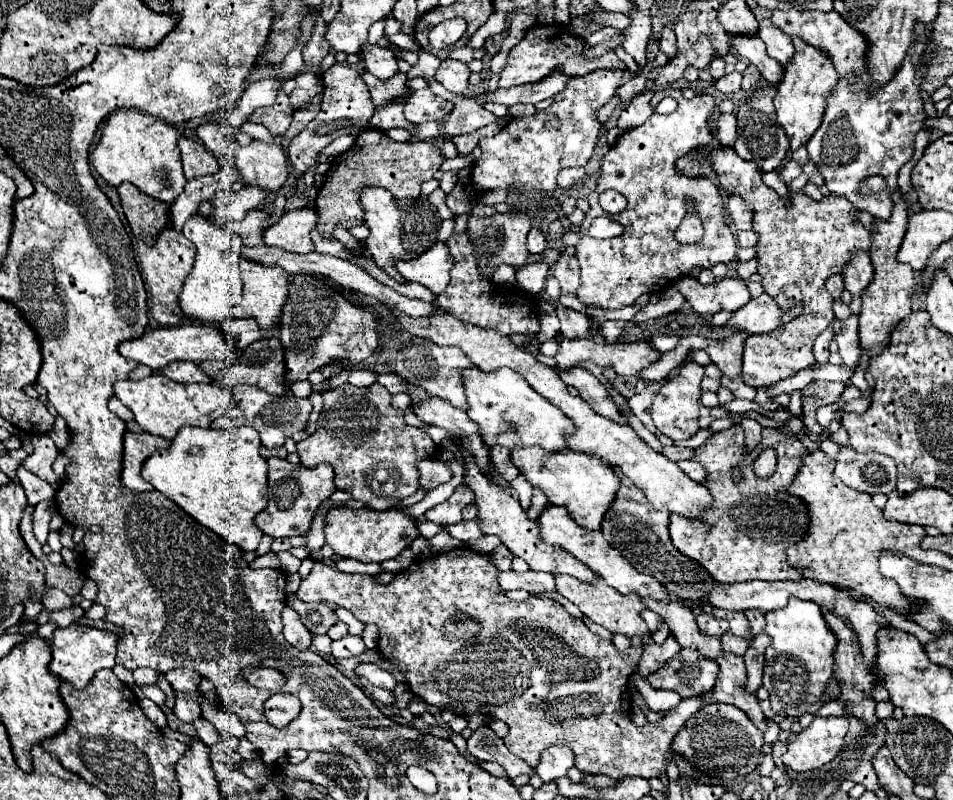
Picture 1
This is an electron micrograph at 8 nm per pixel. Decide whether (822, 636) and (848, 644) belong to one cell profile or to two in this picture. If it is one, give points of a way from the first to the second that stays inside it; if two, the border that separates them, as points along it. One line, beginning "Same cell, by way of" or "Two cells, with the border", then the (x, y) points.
Two cells, with the border (821, 608), (828, 627), (832, 629), (837, 637), (837, 647), (834, 653), (836, 664), (833, 678)

